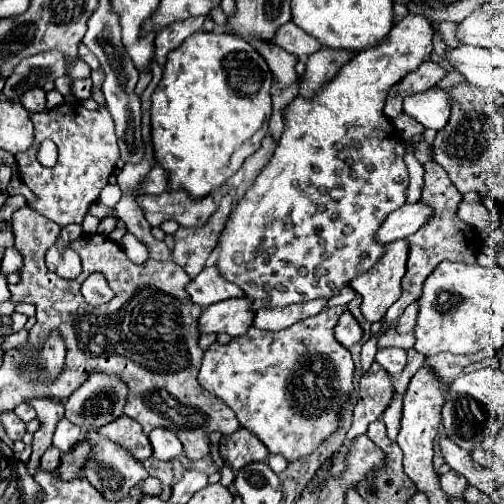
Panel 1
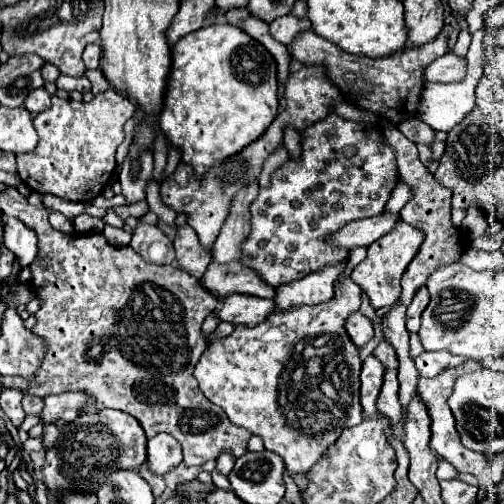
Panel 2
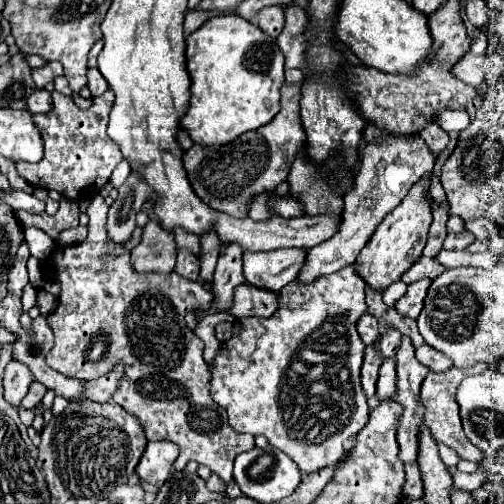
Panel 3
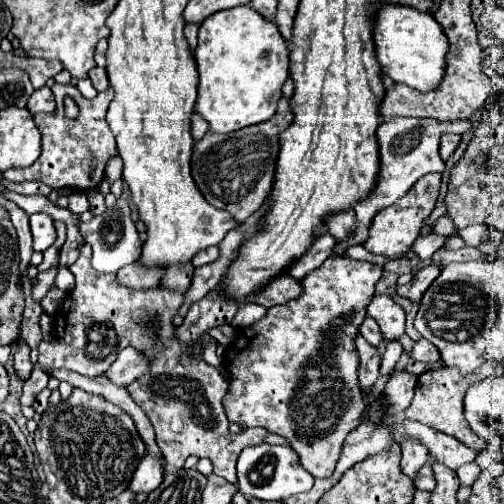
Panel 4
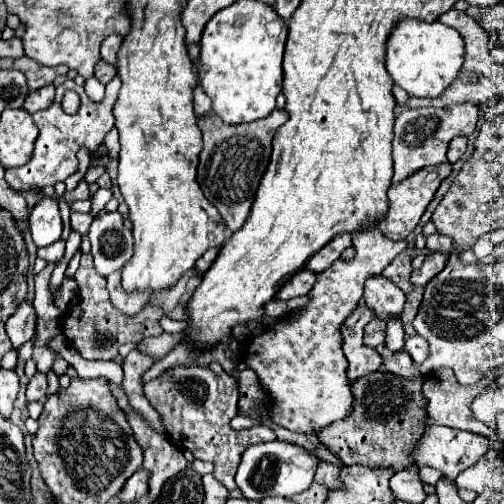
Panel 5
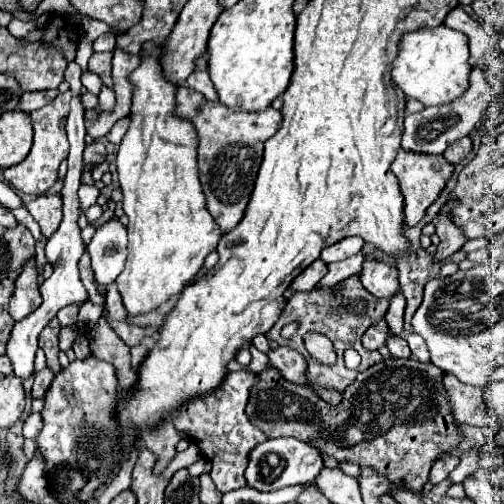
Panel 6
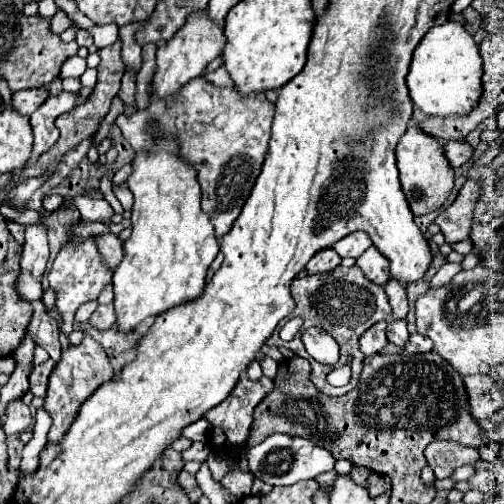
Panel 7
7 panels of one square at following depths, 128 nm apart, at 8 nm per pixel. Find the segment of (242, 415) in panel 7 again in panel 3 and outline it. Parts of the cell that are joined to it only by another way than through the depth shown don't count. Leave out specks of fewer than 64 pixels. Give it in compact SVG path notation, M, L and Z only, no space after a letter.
M96 194L90 200L88 238L80 244L58 248L48 262L52 274L62 284L62 292L58 298L58 308L48 316L54 332L54 348L46 354L46 364L66 376L94 380L108 372L112 364L124 362L126 376L120 382L120 388L114 392L112 402L120 404L122 408L126 408L126 412L140 420L146 440L172 440L180 448L180 454L174 462L176 470L182 470L188 460L196 460L198 464L208 466L224 482L230 482L234 458L254 446L254 436L230 430L224 408L220 408L210 396L212 372L202 358L204 342L192 334L184 320L188 312L194 312L196 308L208 308L212 294L204 290L200 282L190 282L176 274L136 276L136 272L132 272L130 252L124 252L124 256L118 256L116 260L104 260L104 248L108 246L108 236L104 228L106 214L108 204L100 194Z

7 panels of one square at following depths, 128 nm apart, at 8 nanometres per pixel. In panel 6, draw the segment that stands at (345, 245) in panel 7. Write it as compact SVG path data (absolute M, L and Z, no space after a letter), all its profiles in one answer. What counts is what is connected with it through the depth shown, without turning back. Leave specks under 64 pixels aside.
M348 236L348 238L324 248L320 260L324 260L326 264L338 262L338 260L344 260L348 256L354 256L354 254L362 252L362 248L364 248L364 240L360 240L360 236Z

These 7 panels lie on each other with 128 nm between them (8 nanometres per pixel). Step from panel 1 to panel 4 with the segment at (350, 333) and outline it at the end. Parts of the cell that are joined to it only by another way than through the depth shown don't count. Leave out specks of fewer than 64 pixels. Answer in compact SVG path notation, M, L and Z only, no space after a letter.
M370 316L362 322L360 332L362 332L362 336L364 336L372 346L378 346L378 344L384 340L384 336L382 336L382 332L380 332L380 326L378 326L376 320L372 320Z

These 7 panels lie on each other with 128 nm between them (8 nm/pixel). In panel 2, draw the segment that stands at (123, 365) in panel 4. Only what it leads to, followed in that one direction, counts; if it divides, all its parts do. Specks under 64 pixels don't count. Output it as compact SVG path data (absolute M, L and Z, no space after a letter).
M78 390L78 392L64 392L64 394L56 394L56 396L46 396L44 398L44 410L42 410L42 418L44 422L56 422L58 418L70 422L80 414L80 408L92 404L94 396Z

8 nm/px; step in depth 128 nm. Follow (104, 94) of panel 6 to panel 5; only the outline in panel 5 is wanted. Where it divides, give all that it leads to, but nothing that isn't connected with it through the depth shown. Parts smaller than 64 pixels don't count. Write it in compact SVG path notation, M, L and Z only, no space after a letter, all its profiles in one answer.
M98 78L86 80L84 90L86 90L86 94L88 94L92 100L96 100L96 102L100 102L100 100L104 98L104 84L102 84Z

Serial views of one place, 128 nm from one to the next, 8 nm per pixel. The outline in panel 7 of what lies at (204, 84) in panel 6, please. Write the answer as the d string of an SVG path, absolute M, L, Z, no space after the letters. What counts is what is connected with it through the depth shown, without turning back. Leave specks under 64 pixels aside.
M220 66L220 68L214 70L214 72L204 72L202 76L204 76L206 80L212 80L212 84L216 84L216 86L232 86L232 78L230 78L230 74L226 72L224 66Z

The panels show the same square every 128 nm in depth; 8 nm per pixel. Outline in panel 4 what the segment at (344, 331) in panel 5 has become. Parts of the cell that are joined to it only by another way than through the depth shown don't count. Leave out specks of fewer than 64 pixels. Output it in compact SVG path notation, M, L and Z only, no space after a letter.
M356 334L356 350L360 358L358 366L358 380L362 388L370 388L380 378L380 354L374 346L370 346L362 334Z

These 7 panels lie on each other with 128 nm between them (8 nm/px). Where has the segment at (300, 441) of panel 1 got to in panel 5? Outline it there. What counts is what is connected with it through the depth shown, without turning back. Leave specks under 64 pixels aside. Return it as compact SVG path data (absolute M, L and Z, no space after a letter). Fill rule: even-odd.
M376 228L352 236L356 256L352 260L336 260L318 274L310 292L312 300L302 310L300 318L280 320L260 336L250 336L242 348L242 360L256 370L260 384L274 400L272 420L292 432L316 434L326 424L342 420L352 410L352 392L346 380L348 360L340 348L340 324L360 302L366 278L380 274L406 248L406 242L394 242ZM320 462L318 470L316 470L316 478L318 484L326 486L328 490L342 490L342 480L340 480L340 468L330 464L330 462Z

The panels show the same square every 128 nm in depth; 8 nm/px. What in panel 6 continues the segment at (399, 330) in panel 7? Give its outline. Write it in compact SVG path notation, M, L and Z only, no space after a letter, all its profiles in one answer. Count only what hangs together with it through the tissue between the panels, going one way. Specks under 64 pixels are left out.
M390 336L390 338L388 338L388 342L386 342L386 346L390 348L392 356L396 356L396 358L408 358L408 356L410 356L408 342L406 342L406 340L402 340L400 336Z

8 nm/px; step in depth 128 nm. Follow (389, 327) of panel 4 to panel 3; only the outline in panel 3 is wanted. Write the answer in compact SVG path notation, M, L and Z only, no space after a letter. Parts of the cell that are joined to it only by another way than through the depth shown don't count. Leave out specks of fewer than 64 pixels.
M388 328L382 334L382 338L380 338L380 352L384 354L384 358L394 358L396 356L400 340L402 340L402 334L396 328Z

